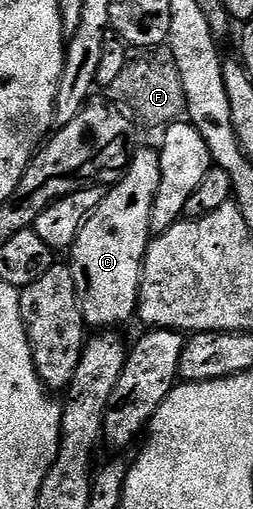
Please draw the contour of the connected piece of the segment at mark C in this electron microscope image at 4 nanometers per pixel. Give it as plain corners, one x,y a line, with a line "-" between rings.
158,149
133,150
130,165
116,184
105,190
100,207
84,222
68,250
68,264
74,282
82,319
94,331
110,331
114,325
122,325
135,316
138,307
138,289
142,286
142,261
146,258
146,246
152,240
150,212
152,199
156,199
156,187
160,187
160,159

